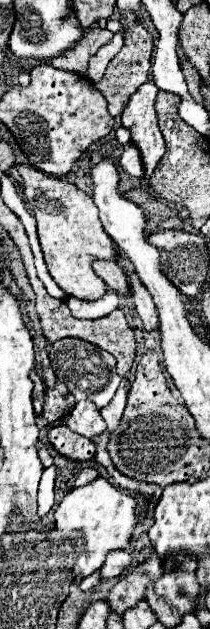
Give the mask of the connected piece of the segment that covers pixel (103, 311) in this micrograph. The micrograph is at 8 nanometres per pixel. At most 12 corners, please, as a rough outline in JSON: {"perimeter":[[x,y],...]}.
{"perimeter":[[109,291],[97,301],[69,297],[73,317],[101,319],[119,307]]}

